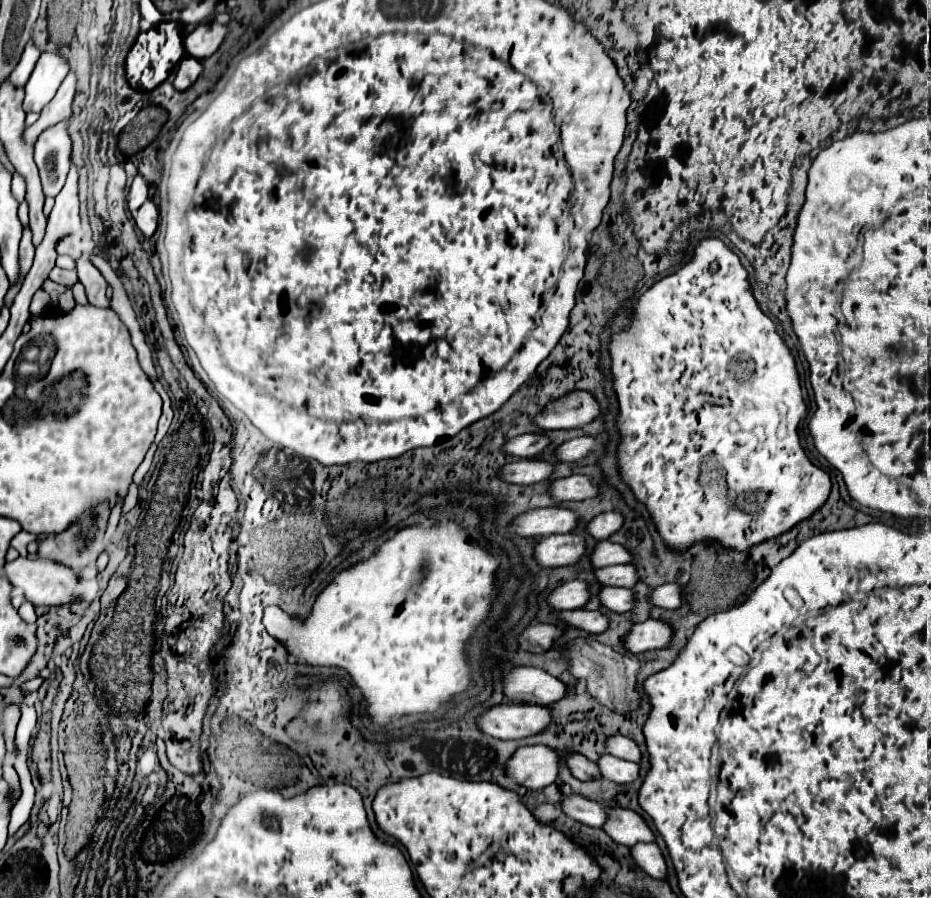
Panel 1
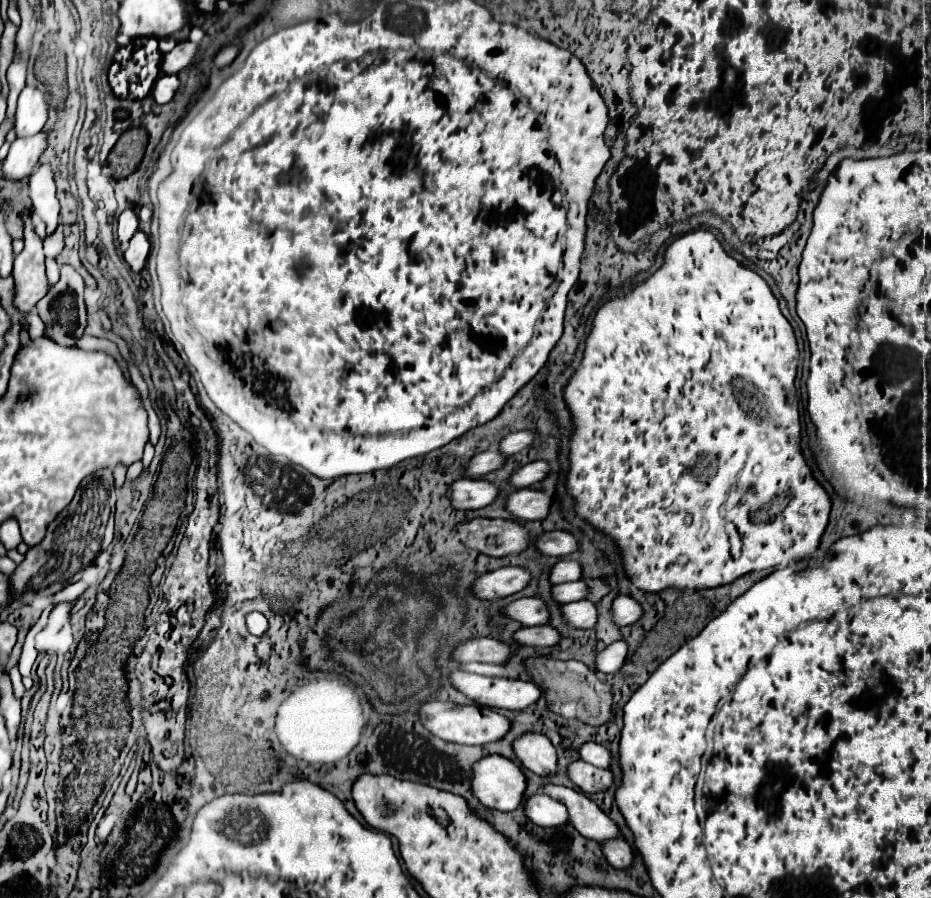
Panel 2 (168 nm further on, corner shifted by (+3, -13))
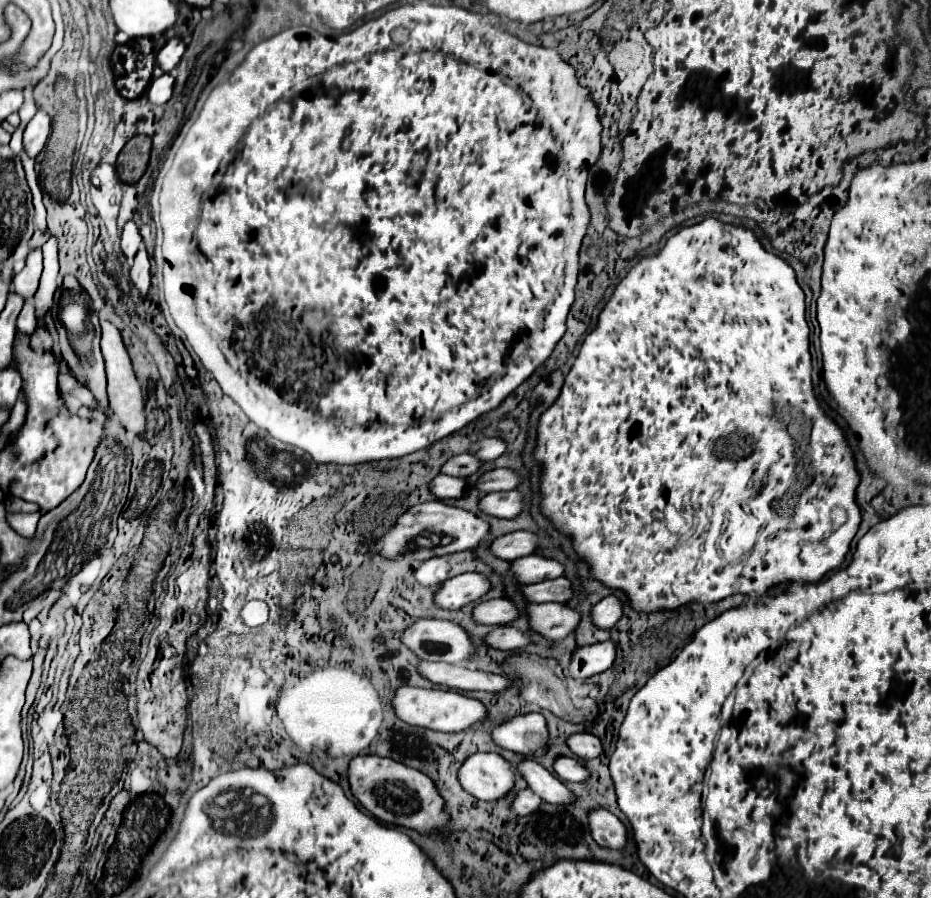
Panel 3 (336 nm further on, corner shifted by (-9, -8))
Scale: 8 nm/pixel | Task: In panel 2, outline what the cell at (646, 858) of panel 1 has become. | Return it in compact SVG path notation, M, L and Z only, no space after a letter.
M616 838L616 840L608 840L604 844L600 844L604 858L614 866L614 868L628 868L632 864L632 848L628 846L628 842L624 838Z

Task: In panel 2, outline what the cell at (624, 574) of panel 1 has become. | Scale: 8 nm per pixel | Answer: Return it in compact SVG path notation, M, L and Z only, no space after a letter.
M566 582L566 584L552 586L552 600L558 604L584 600L586 594L588 594L588 588L584 582Z

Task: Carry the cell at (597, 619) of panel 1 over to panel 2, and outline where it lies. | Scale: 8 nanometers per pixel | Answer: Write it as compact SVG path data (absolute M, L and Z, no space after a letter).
M532 626L532 628L520 628L512 634L514 642L518 646L536 646L546 648L560 642L560 634L550 626Z

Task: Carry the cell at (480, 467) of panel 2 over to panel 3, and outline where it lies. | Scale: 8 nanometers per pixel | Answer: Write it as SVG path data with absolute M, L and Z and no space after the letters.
M464 453L464 455L452 457L452 459L442 467L442 473L446 473L446 475L456 475L456 477L468 477L468 475L476 473L482 465L484 465L482 459L478 459L476 455Z

